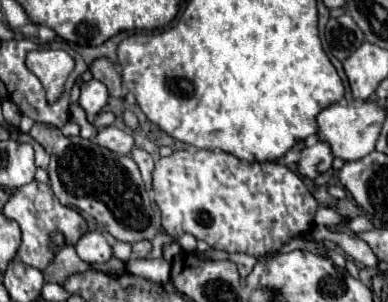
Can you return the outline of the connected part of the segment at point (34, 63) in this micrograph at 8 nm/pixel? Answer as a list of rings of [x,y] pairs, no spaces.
[[[36,50],[30,52],[26,64],[38,78],[42,78],[48,104],[58,102],[58,98],[64,92],[64,82],[68,74],[74,70],[72,56],[64,50]]]

